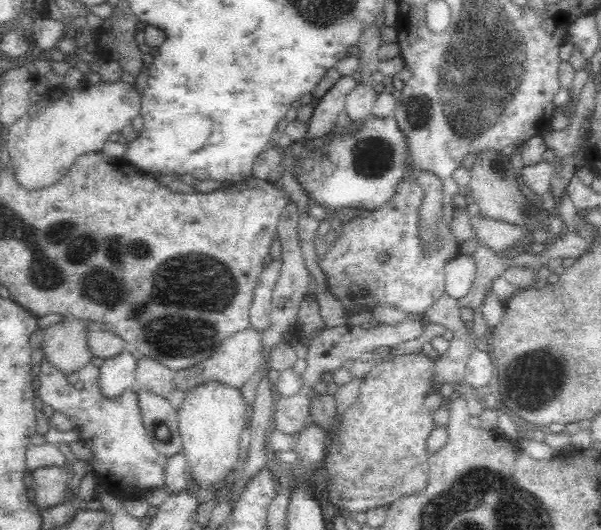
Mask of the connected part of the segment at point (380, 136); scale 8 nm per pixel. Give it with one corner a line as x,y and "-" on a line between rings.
372,113
367,118
352,122
355,130
333,124
321,144
309,148
307,144
292,143
291,158
295,160
290,170
291,177
310,198
311,205
320,205
327,211
338,208
365,208
375,210
393,200
402,183
413,183
423,187
425,202
421,206
421,230
425,252
435,244
435,222
440,213
441,182
431,170
413,167
410,159
408,136
400,130
394,116
378,118

